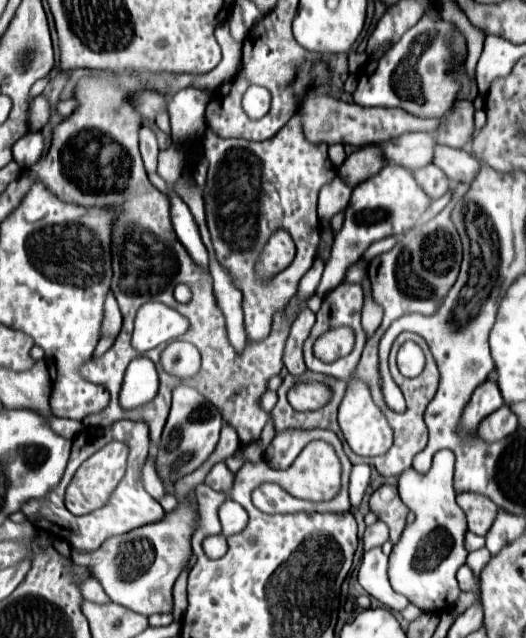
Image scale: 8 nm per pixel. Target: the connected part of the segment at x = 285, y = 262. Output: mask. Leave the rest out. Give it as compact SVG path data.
M276 231L274 237L270 237L266 247L262 249L256 269L264 275L276 275L280 269L286 269L292 263L295 253L296 247L290 235L284 231Z

